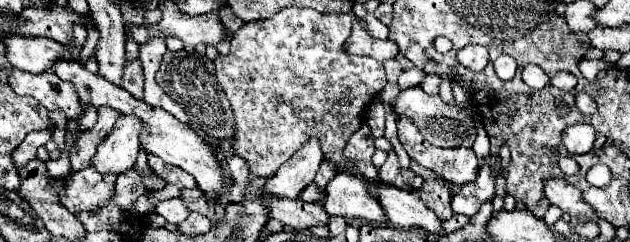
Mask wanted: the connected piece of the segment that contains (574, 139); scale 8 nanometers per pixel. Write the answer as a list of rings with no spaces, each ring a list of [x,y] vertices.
[[[569,125],[563,131],[563,145],[571,155],[583,155],[593,149],[593,127],[591,125]]]

